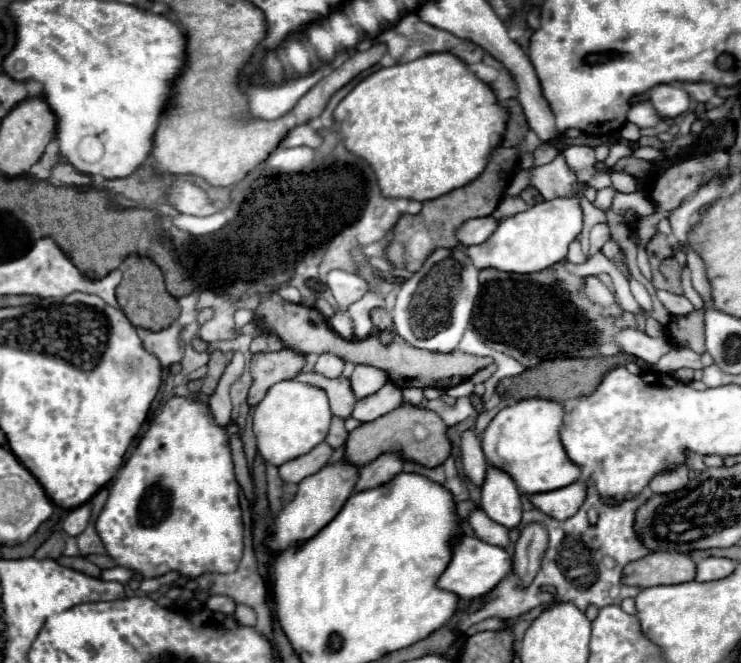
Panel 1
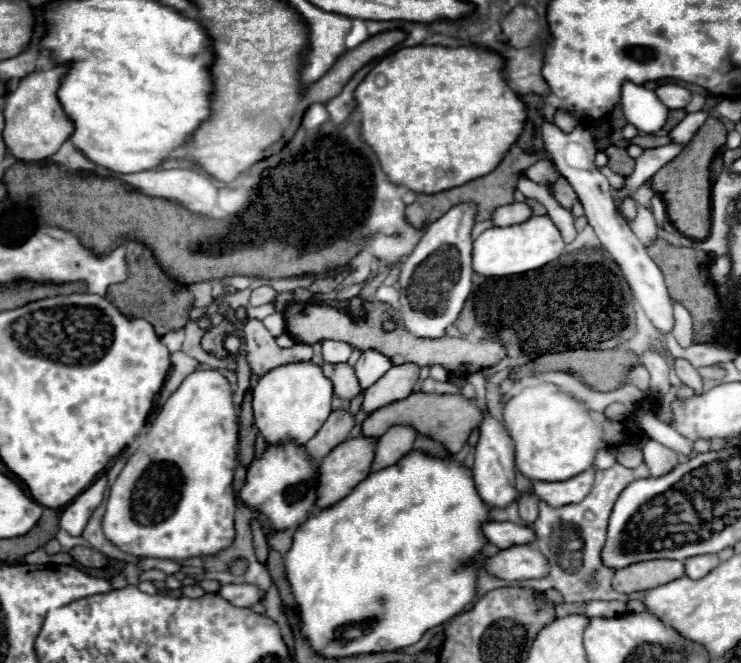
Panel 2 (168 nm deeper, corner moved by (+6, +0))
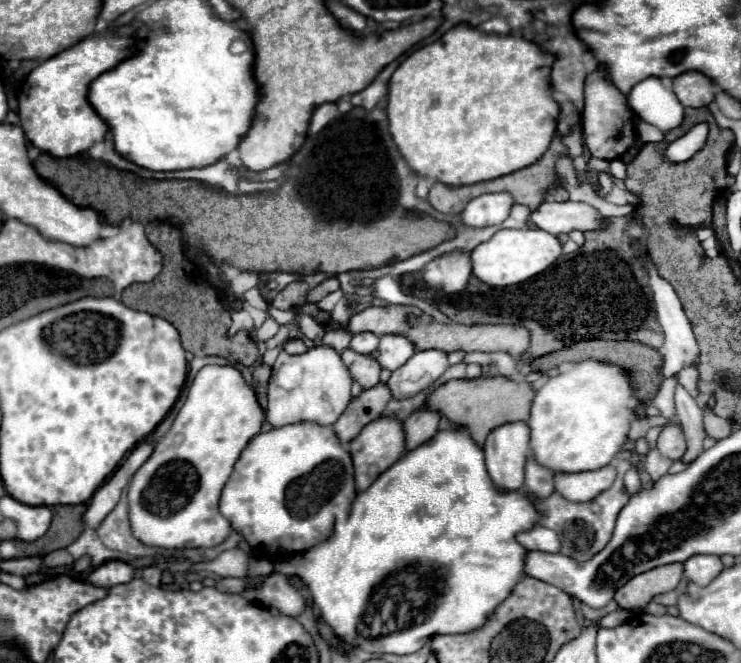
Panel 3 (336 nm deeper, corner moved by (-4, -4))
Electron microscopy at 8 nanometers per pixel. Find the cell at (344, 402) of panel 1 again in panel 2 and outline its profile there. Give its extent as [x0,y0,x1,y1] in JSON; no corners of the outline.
[323,362,361,400]

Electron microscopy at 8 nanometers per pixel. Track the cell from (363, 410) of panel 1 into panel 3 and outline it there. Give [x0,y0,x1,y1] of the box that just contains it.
[389,350,449,398]

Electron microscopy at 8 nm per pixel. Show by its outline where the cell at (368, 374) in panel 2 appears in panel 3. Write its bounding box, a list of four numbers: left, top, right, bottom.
[377,334,415,372]

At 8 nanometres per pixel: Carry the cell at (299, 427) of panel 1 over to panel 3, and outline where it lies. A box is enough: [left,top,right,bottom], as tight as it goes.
[267,346,353,428]

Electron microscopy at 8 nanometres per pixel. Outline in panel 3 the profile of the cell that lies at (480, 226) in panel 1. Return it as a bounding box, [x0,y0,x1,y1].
[529,200,605,234]

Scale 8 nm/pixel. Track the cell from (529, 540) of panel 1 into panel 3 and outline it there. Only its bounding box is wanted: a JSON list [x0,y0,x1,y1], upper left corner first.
[525,458,553,498]

